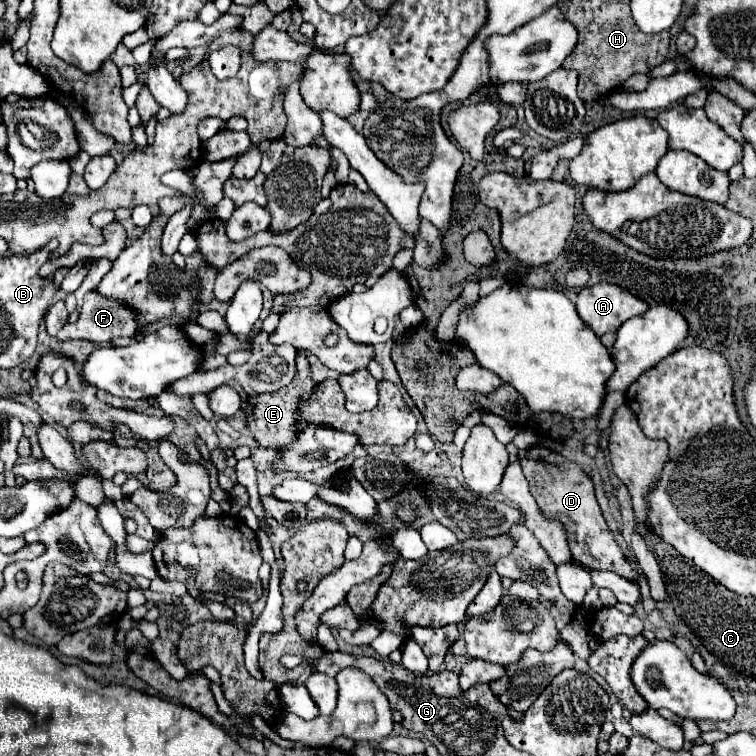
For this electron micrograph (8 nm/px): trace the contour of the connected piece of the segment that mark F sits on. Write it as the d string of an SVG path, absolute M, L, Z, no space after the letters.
M90 290L84 296L84 304L80 308L80 318L74 324L66 324L60 332L58 332L58 340L70 340L70 338L84 338L90 340L94 344L110 344L114 338L134 338L138 332L142 330L140 322L138 322L138 312L134 312L134 308L130 308L126 302L116 300L116 298L108 298L102 296L98 290Z

